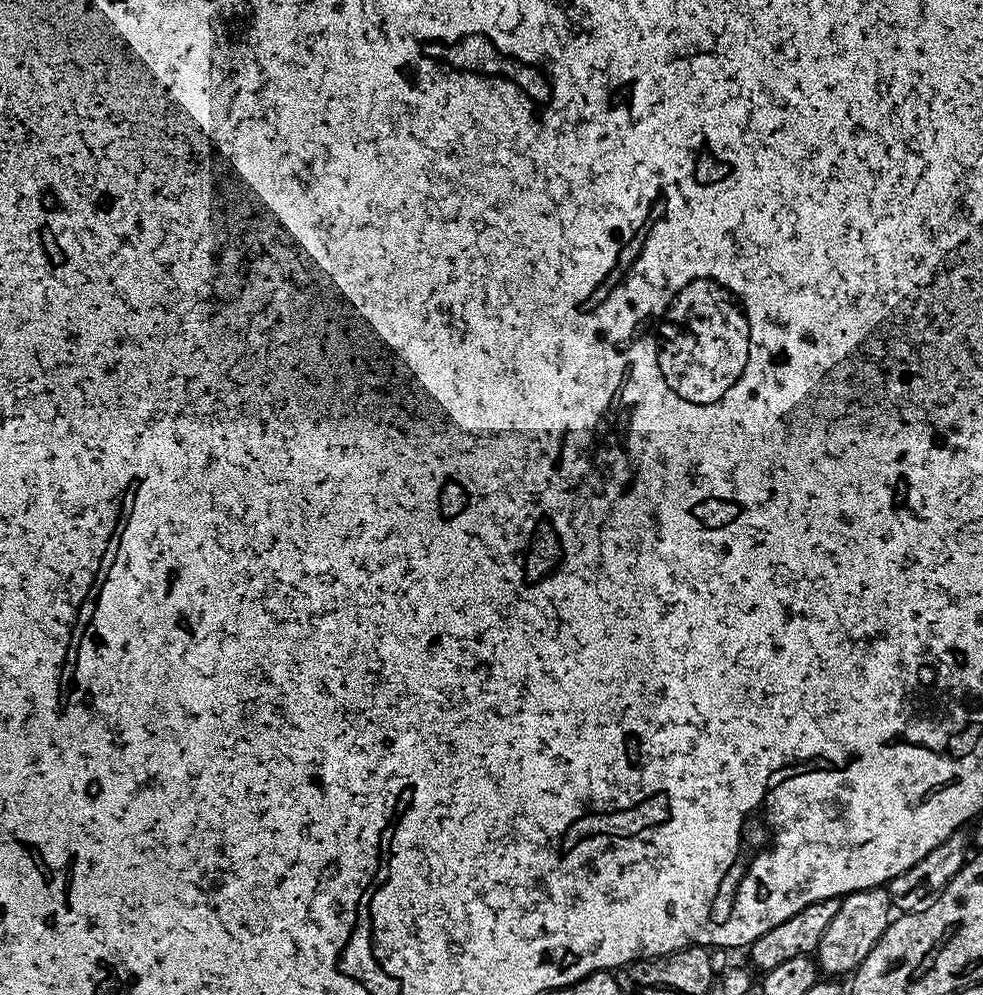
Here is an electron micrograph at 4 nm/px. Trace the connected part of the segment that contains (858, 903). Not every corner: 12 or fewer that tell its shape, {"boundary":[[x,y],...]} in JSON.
{"boundary":[[887,887],[840,900],[814,959],[847,977],[874,950],[893,915]]}

